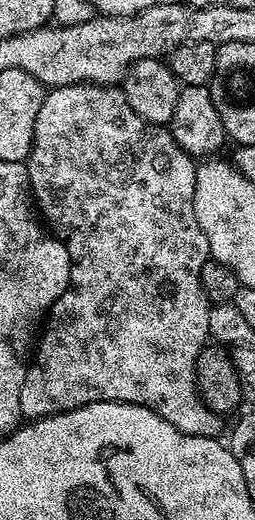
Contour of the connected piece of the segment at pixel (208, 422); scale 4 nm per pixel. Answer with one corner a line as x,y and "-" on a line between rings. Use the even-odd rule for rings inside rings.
69,84
66,87
49,89
42,100
40,111
33,126
33,144
26,159
31,195
35,205
47,224
49,231
58,237
68,250
70,259
70,287
66,289
48,313
50,321
46,324
46,333
42,341
37,341
36,351
29,361
24,374
24,386
20,386
20,410
27,421
39,420
57,412
76,410
85,404
111,400
125,404
139,404
164,418
164,422
172,422
176,430
193,436
221,437
223,417
213,412
198,394
196,382
196,358
207,343
208,314
212,307
202,289
200,274
204,262
211,259
208,238
195,214
195,170
197,163
172,138
165,125
148,123
140,118
128,106
127,98
119,87
99,84

